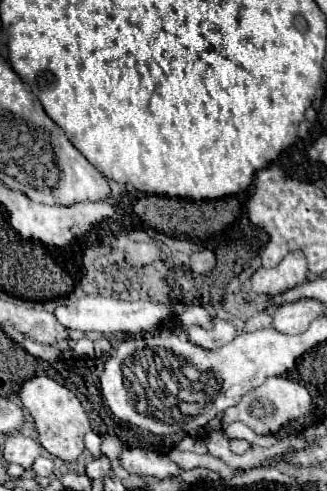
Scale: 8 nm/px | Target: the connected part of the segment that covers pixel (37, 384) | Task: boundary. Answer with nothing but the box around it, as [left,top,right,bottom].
[18,376,90,462]

